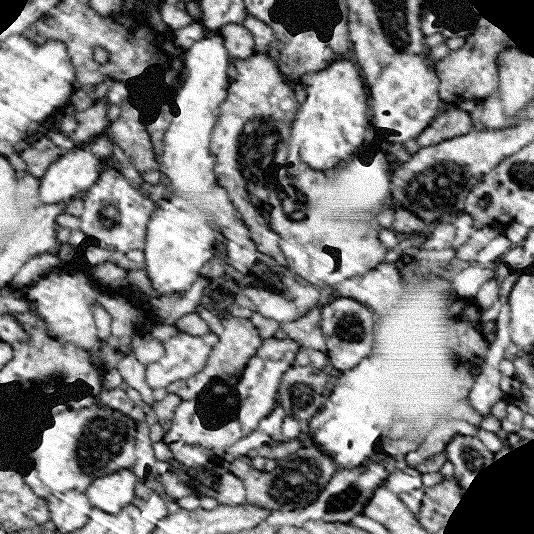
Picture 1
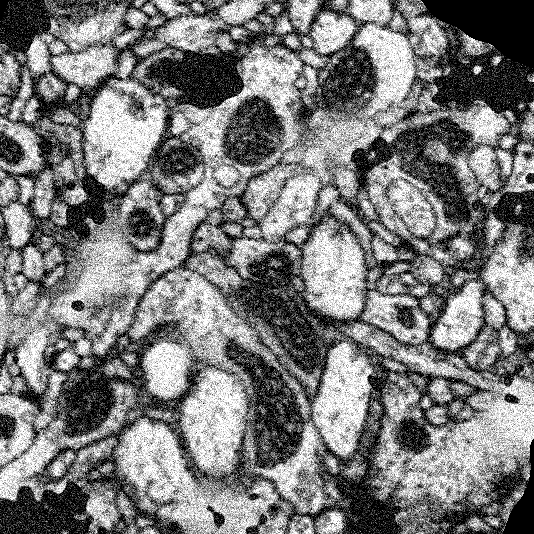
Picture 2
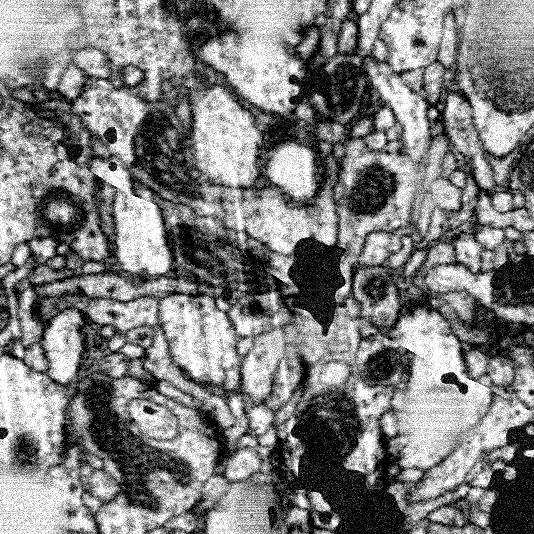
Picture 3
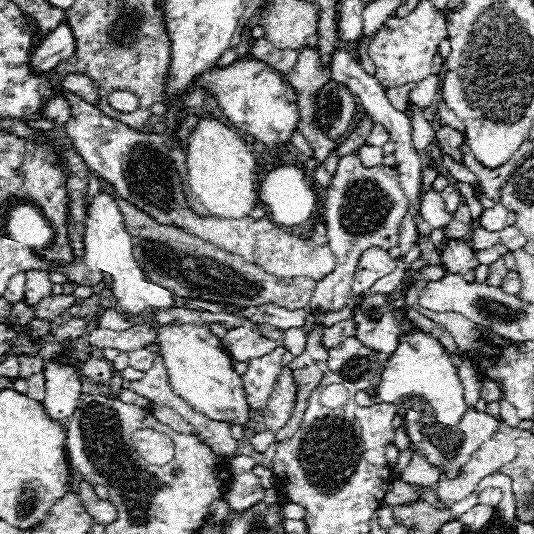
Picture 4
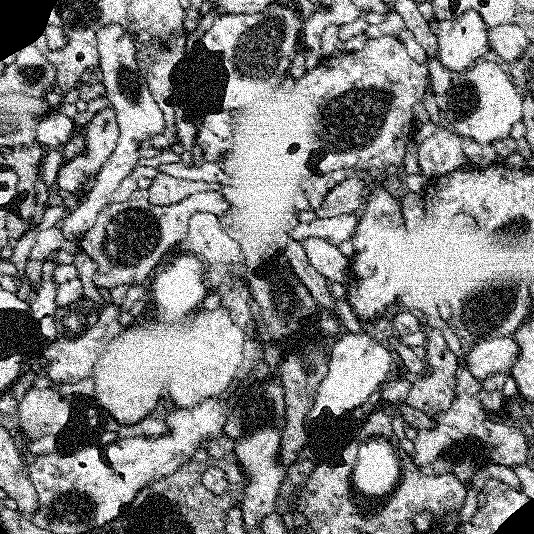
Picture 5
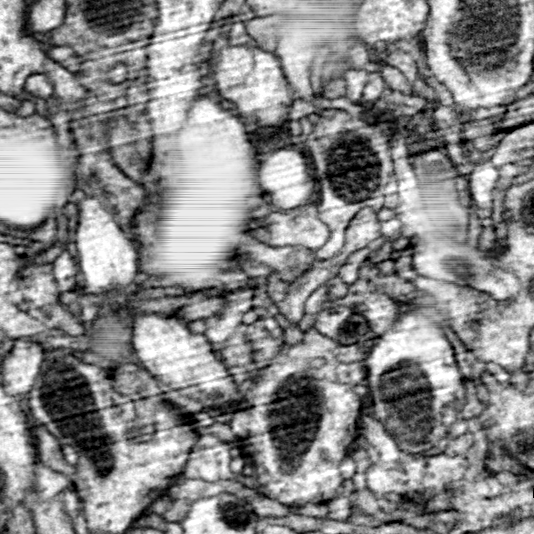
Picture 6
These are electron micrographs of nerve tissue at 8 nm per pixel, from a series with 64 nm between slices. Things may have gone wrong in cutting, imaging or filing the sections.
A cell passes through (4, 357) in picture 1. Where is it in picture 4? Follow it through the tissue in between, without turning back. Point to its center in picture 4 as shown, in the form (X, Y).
(104, 512)

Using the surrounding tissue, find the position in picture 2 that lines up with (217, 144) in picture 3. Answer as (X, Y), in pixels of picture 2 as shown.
(224, 410)

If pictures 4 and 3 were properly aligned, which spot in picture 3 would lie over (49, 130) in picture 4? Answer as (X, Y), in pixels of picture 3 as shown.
(57, 103)

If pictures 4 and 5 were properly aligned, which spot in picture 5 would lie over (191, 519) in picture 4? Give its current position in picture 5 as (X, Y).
(490, 180)

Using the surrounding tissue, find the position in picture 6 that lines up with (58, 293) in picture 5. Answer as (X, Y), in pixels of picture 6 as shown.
(359, 79)

